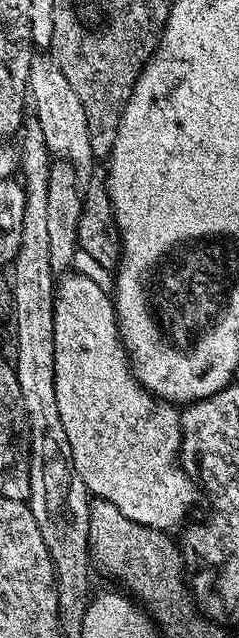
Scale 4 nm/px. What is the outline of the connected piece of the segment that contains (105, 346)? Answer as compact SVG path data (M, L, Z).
M77 272L63 273L54 288L52 336L56 405L60 407L60 421L68 435L72 464L80 480L84 480L94 498L116 504L128 520L136 520L136 524L144 524L153 530L177 531L187 521L185 518L189 516L199 490L195 479L191 475L190 479L178 467L178 458L182 454L182 415L175 403L155 398L134 377L130 356L118 331L113 297L100 288L96 280L88 280L88 276Z

